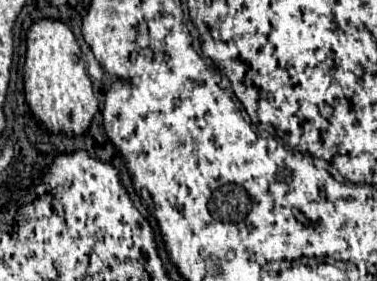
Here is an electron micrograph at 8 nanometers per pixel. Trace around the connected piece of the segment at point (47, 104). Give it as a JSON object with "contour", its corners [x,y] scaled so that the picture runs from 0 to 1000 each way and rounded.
{"contour":[[[138,64],[90,78],[69,114],[69,228],[64,228],[64,335],[90,413],[133,470],[223,477],[260,391],[260,356],[244,292],[212,206],[212,164],[191,107]]]}

